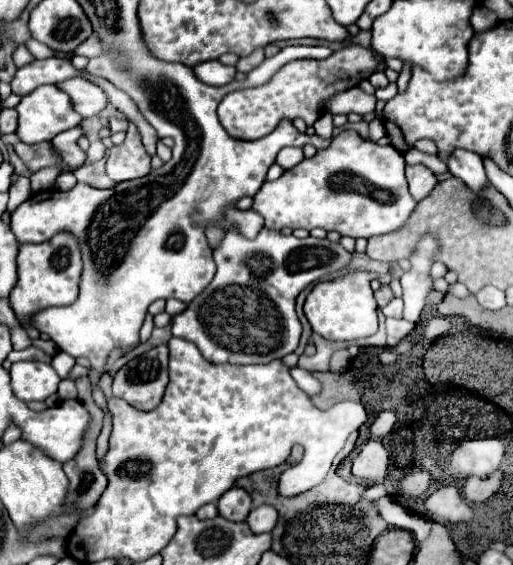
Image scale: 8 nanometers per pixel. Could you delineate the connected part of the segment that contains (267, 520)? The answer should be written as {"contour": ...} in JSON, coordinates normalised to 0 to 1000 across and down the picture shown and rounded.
{"contour":[[[513,892],[513,896],[501,896],[485,906],[481,920],[478,920],[489,935],[489,942],[497,945],[513,945],[513,942],[528,942],[540,927],[540,903],[524,892]]]}

